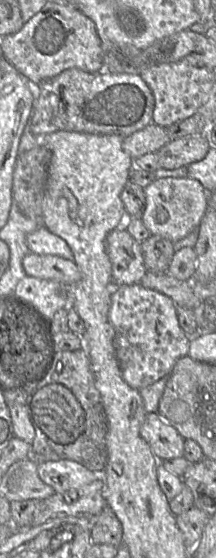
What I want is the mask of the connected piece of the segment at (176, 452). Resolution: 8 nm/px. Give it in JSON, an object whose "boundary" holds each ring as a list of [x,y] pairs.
{"boundary":[[[146,413],[140,435],[159,461],[184,456],[185,439],[157,413]]]}

